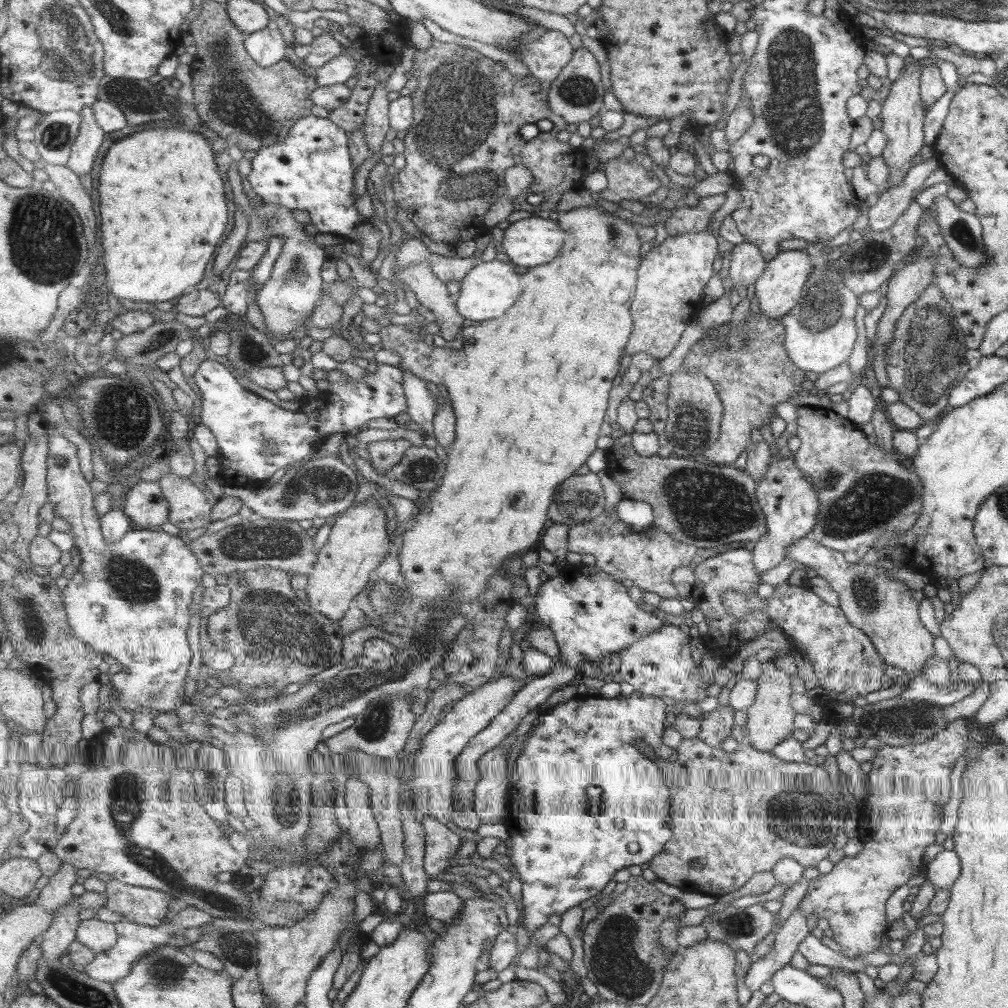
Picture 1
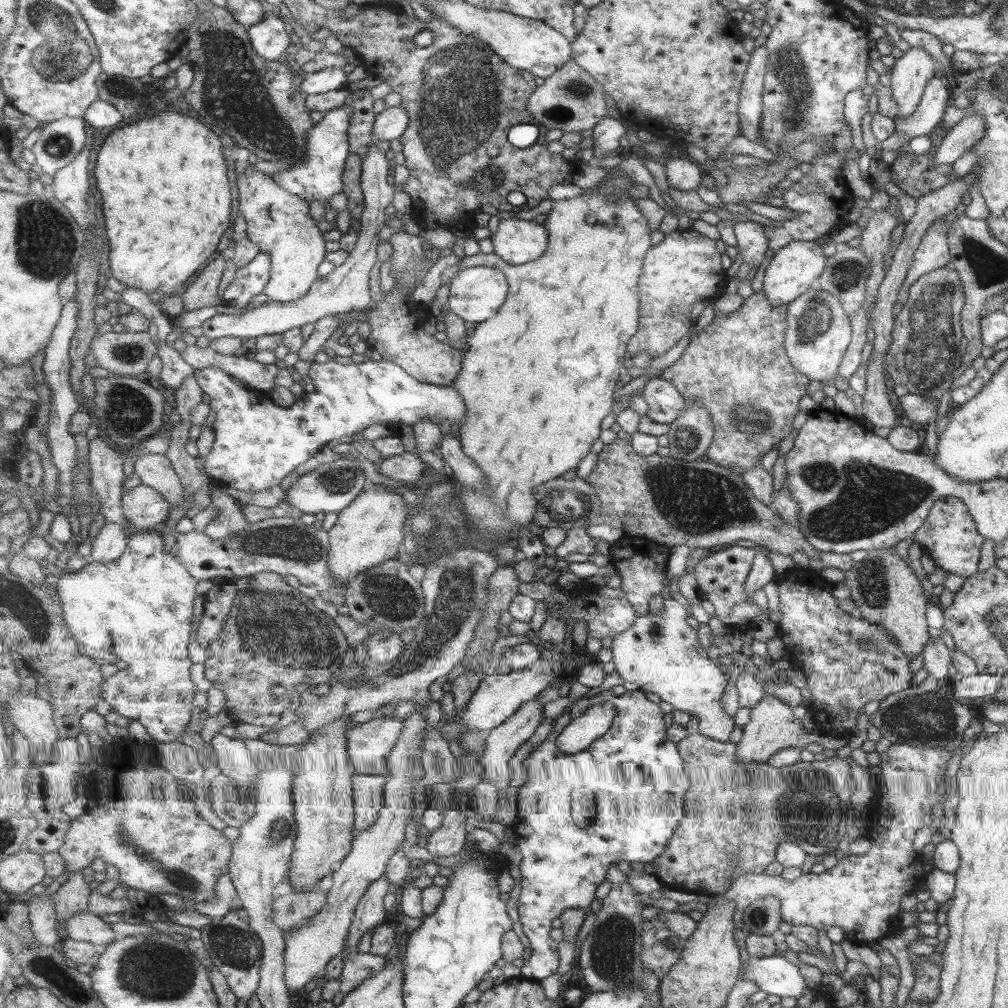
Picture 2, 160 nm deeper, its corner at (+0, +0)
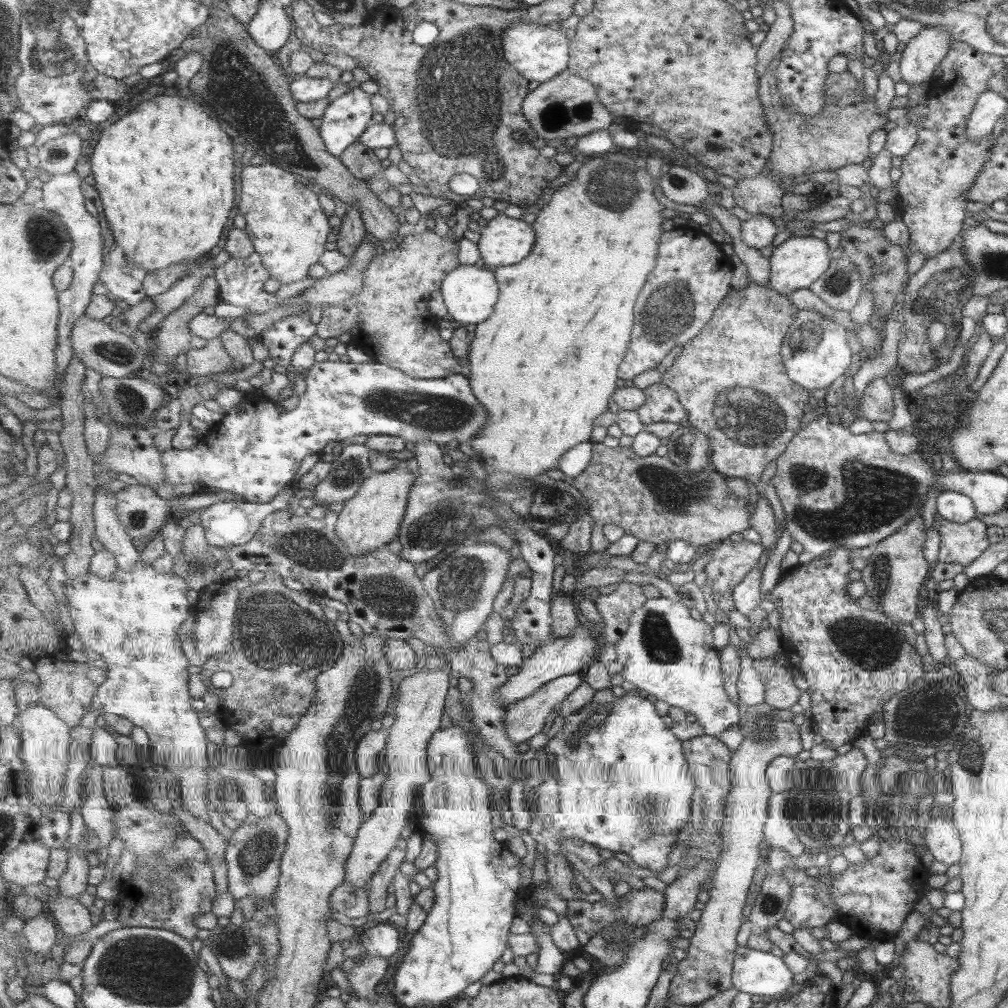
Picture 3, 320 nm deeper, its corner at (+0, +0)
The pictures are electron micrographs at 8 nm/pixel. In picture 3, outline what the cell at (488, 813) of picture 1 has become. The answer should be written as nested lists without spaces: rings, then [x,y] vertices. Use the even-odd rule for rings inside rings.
[[[578,673],[560,676],[544,684],[535,694],[511,703],[504,718],[511,742],[519,745],[542,733],[549,714],[553,714],[553,710],[565,702],[583,681],[584,677]]]

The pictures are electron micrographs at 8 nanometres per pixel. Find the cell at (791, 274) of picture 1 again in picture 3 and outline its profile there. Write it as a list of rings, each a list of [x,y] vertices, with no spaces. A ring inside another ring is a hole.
[[[793,235],[792,237],[788,237],[773,250],[770,257],[772,264],[770,288],[779,292],[781,296],[786,297],[791,292],[795,292],[795,290],[808,289],[812,283],[820,279],[824,275],[824,272],[828,270],[831,263],[830,253],[831,250],[827,247],[824,239],[817,239],[811,235]]]

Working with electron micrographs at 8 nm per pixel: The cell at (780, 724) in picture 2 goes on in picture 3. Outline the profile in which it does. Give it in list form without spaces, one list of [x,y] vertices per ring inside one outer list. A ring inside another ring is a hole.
[[[766,716],[768,723],[773,728],[767,741],[759,739],[746,739],[743,745],[732,754],[730,761],[730,771],[732,777],[732,786],[729,796],[725,799],[725,821],[722,826],[722,852],[720,854],[720,864],[715,872],[715,888],[709,891],[709,900],[705,904],[701,917],[698,921],[696,935],[690,939],[691,946],[687,951],[685,960],[680,962],[677,976],[672,980],[670,988],[670,999],[675,1004],[696,1005],[714,996],[720,992],[734,987],[733,973],[736,959],[737,934],[743,924],[743,910],[747,904],[749,890],[753,886],[753,875],[756,875],[757,866],[760,865],[762,856],[762,844],[766,841],[765,829],[767,822],[767,812],[769,800],[772,796],[772,788],[769,786],[767,777],[769,764],[779,756],[790,757],[796,760],[798,752],[802,750],[799,736],[800,728],[791,722],[791,720],[781,721],[776,716]]]

